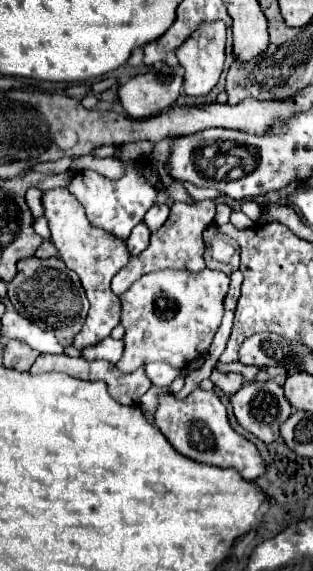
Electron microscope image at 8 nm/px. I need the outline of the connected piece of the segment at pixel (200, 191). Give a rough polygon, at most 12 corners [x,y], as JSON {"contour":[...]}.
{"contour":[[186,183],[186,191],[196,199],[218,199],[220,193],[208,187]]}

